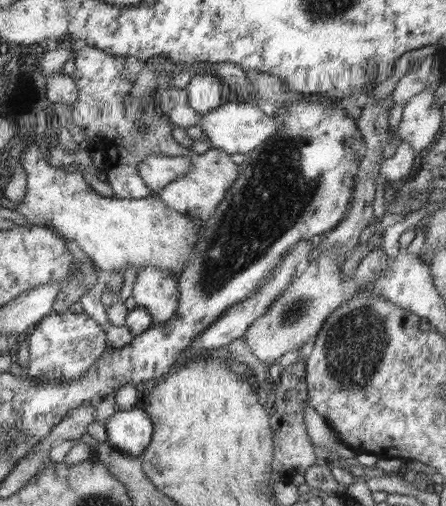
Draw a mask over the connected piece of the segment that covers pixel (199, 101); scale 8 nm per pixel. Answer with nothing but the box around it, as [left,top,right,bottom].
[185,71,223,115]

